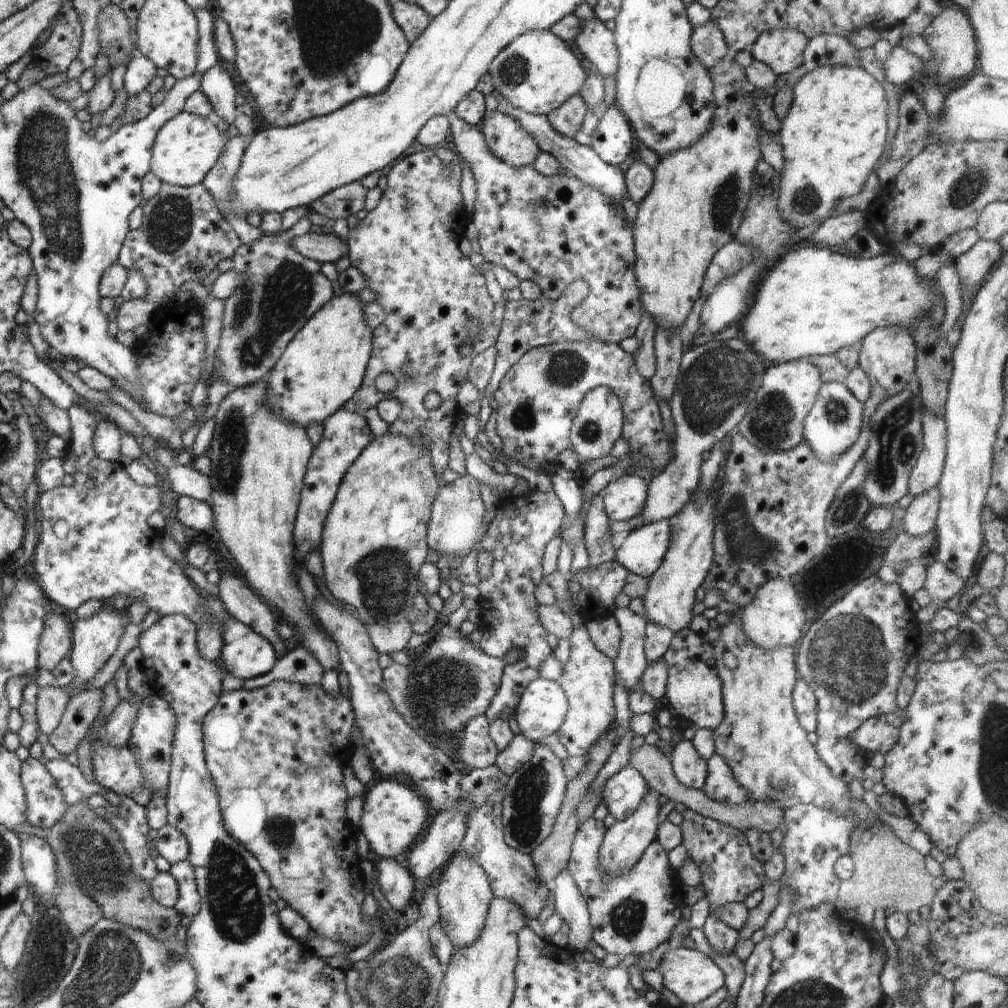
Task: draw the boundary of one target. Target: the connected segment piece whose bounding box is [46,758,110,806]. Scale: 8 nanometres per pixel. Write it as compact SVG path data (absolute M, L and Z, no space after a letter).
M56 758L56 760L49 761L46 764L46 768L56 780L56 786L60 788L60 792L68 806L87 800L93 794L101 794L103 796L105 792L110 791L94 781L87 782L82 772L76 766L70 764L68 760L64 760L64 758Z

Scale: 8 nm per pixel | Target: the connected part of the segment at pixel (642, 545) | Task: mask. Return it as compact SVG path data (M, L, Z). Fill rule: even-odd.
M662 520L654 523L644 524L642 527L633 529L624 541L619 541L616 548L615 561L622 564L622 567L629 573L650 579L654 572L658 570L658 566L664 561L664 556L668 552L668 544L670 544L670 522Z

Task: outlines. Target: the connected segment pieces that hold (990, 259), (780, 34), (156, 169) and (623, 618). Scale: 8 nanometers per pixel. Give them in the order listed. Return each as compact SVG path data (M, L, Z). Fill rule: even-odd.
M978 240L972 248L961 256L954 258L960 284L966 284L976 294L981 288L981 282L988 272L998 265L1004 251L998 241Z
M766 30L752 46L754 60L768 64L776 76L790 73L803 64L808 39L796 30Z
M180 112L158 130L154 144L153 173L162 183L178 187L202 183L218 161L228 140L236 134L238 132L234 126L230 126L226 132L220 132L214 118Z
M628 607L616 608L613 616L621 632L618 656L613 660L615 676L620 686L631 694L639 689L640 678L648 666L644 654L646 620Z

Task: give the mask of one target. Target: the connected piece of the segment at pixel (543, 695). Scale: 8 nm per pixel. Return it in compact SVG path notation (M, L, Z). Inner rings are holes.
M542 678L530 682L516 707L516 722L520 734L538 743L557 733L567 714L564 690L552 680Z

